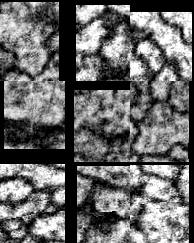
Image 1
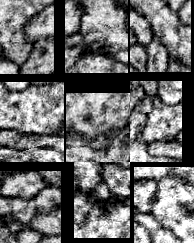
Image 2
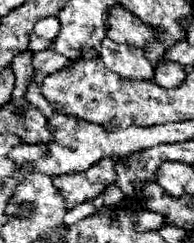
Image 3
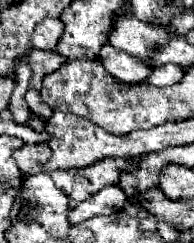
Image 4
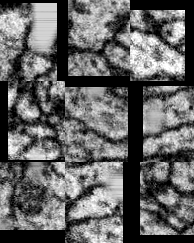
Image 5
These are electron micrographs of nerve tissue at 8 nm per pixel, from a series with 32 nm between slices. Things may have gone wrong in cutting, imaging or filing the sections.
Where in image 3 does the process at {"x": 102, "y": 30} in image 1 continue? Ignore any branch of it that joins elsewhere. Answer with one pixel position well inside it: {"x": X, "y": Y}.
{"x": 124, "y": 28}

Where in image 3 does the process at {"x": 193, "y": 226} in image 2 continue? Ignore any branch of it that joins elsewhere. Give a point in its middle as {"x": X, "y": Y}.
{"x": 35, "y": 207}

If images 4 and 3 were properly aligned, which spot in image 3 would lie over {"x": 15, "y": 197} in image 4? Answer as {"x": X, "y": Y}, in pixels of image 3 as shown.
{"x": 13, "y": 196}

